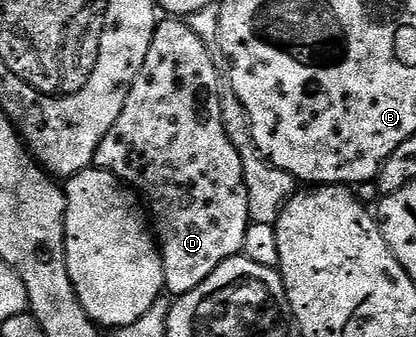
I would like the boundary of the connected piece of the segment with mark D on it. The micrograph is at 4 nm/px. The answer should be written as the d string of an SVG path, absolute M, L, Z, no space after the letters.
M180 18L164 19L157 23L146 62L126 98L122 114L118 114L118 122L102 138L94 164L124 181L145 201L152 200L156 213L151 213L150 220L164 260L164 287L179 298L206 282L222 262L243 253L250 221L242 158L238 158L238 150L234 150L234 142L230 142L222 122L221 69L214 66L202 38L190 30L187 22Z

